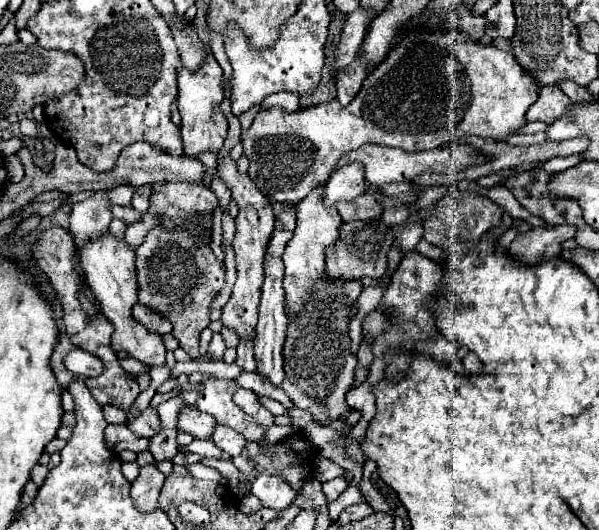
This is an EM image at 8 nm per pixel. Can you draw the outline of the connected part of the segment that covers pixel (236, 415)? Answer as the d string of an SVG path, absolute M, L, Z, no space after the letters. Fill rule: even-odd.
M212 376L204 380L204 390L200 392L196 406L198 410L214 416L218 424L226 424L240 432L248 442L258 442L264 434L264 426L256 424L234 404L232 396L236 388L238 386L234 384L234 380L222 380Z

